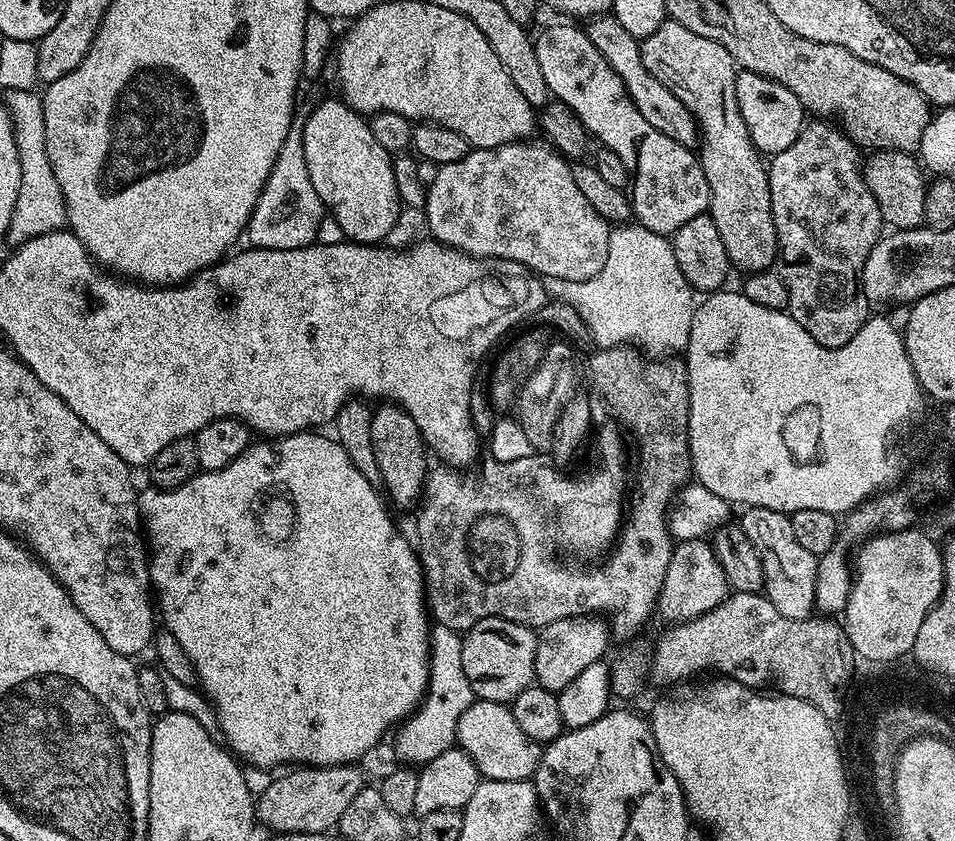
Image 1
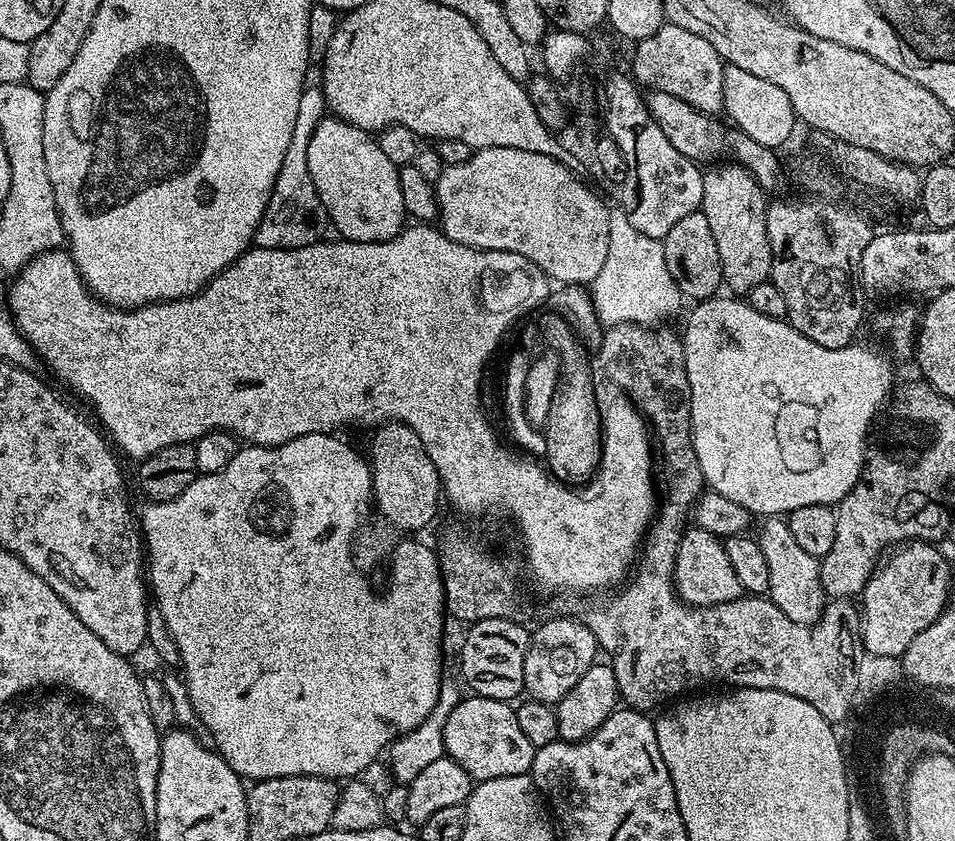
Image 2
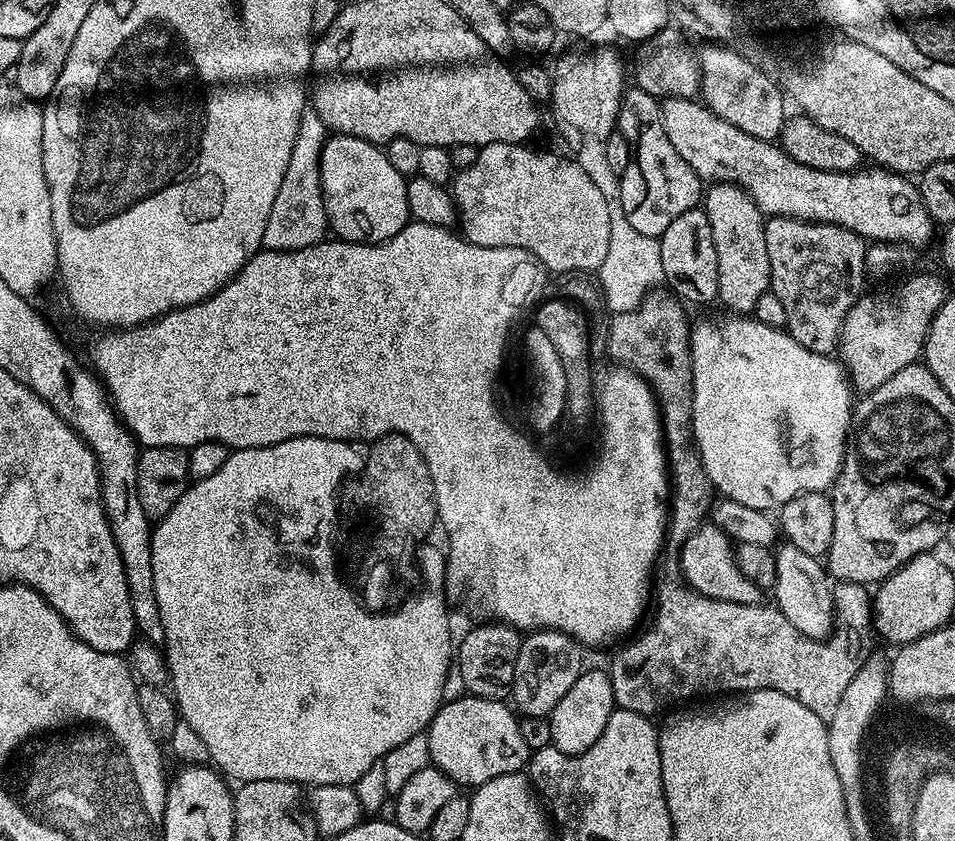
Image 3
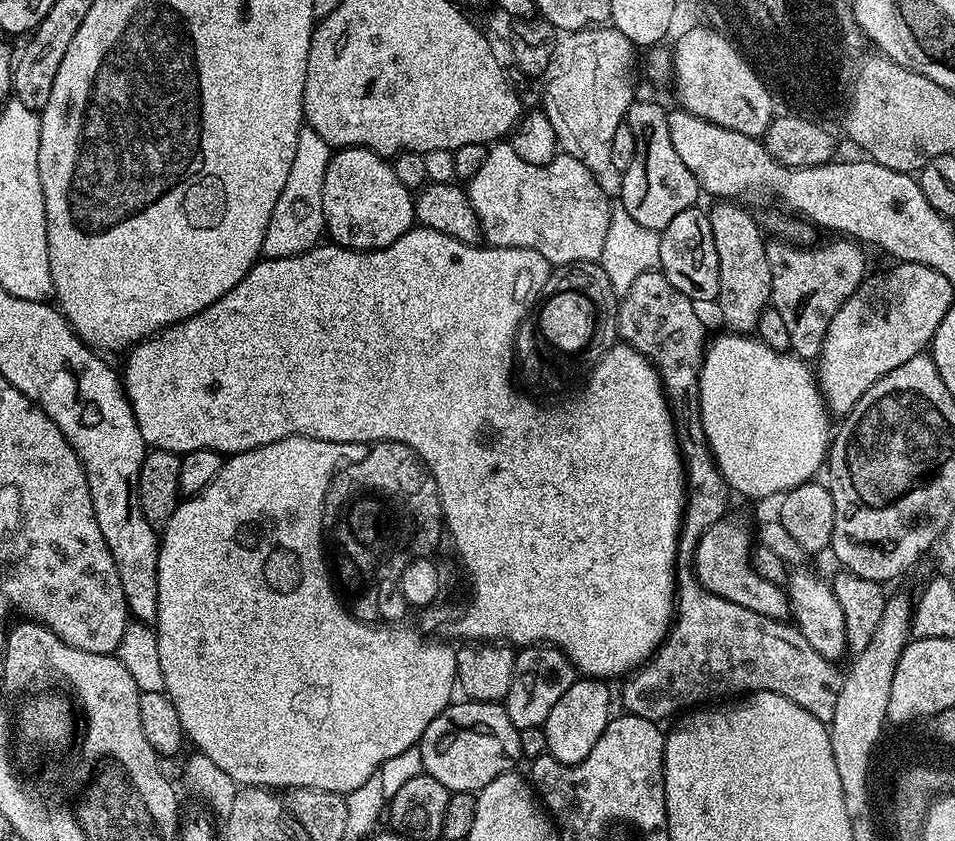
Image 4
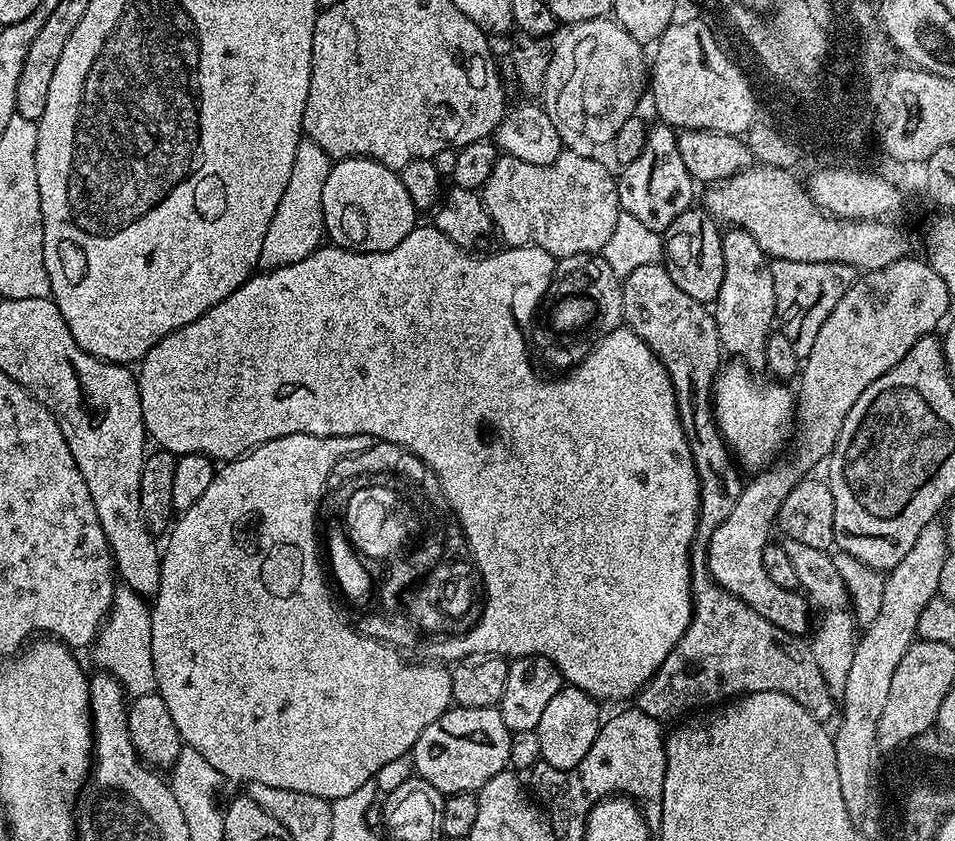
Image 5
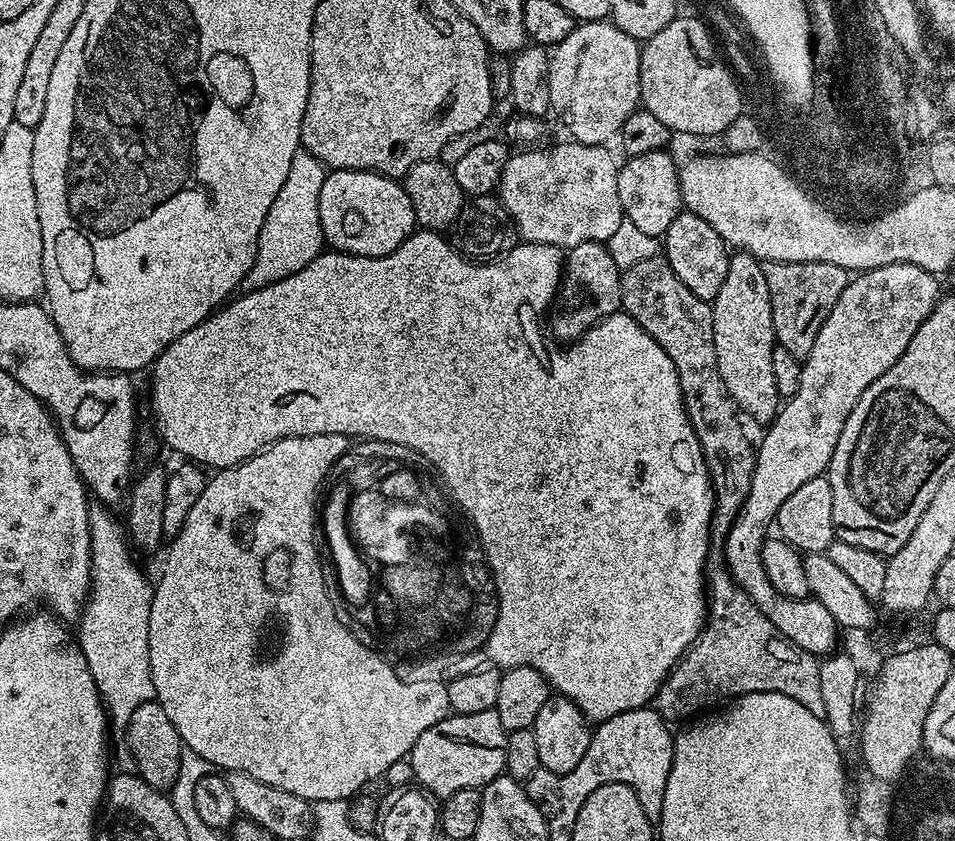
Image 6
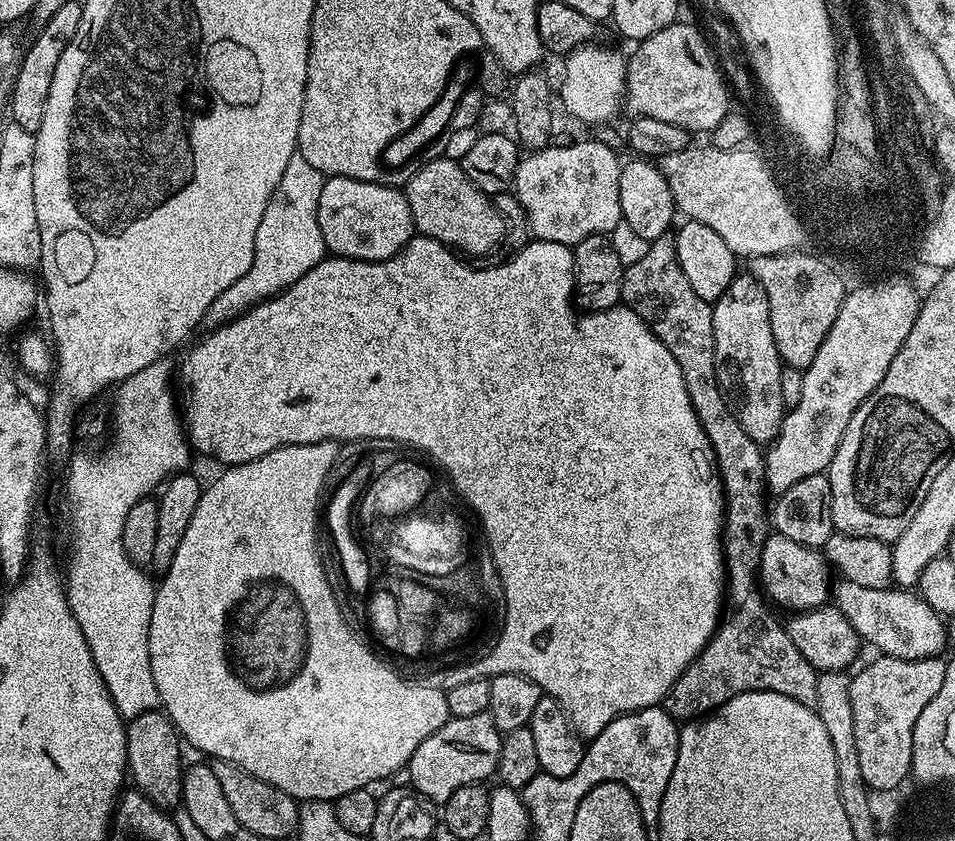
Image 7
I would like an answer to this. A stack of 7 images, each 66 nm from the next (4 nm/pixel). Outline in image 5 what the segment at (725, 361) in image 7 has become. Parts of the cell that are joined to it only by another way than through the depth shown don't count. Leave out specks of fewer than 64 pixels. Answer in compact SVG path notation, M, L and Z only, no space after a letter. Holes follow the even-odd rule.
M729 227L721 235L722 254L724 255L724 273L722 290L714 302L716 329L720 347L729 357L735 358L749 369L764 368L766 342L774 328L776 320L776 299L774 298L774 278L770 258L746 234L744 228Z

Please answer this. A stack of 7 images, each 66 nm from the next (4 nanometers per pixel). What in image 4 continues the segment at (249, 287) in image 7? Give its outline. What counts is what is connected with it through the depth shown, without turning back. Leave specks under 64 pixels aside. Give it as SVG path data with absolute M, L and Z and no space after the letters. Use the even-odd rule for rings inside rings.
M307 126L301 127L290 175L286 177L286 186L274 206L274 214L270 214L270 226L266 226L263 255L267 259L297 256L309 252L321 243L326 232L322 210L322 186L326 178L326 166L332 161L333 151L334 149L322 138L322 134Z

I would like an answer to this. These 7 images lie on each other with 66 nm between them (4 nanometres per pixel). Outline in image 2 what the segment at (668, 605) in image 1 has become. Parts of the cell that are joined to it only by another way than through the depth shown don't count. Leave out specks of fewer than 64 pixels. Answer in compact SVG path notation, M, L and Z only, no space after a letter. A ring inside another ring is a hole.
M689 526L684 529L682 542L678 542L678 554L674 562L674 582L676 594L686 604L699 608L713 608L715 604L731 604L733 600L745 595L744 587L738 582L726 558L721 537L706 530Z

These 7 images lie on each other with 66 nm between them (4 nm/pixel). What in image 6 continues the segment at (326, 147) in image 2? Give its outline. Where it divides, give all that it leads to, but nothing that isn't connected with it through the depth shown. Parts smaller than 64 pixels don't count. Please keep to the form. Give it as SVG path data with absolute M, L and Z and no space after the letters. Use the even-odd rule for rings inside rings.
M337 168L329 171L322 182L322 194L318 194L318 218L324 231L325 241L335 251L348 252L351 256L385 256L406 238L417 231L418 225L414 206L406 194L403 183L391 176L383 176L377 172L355 172Z

